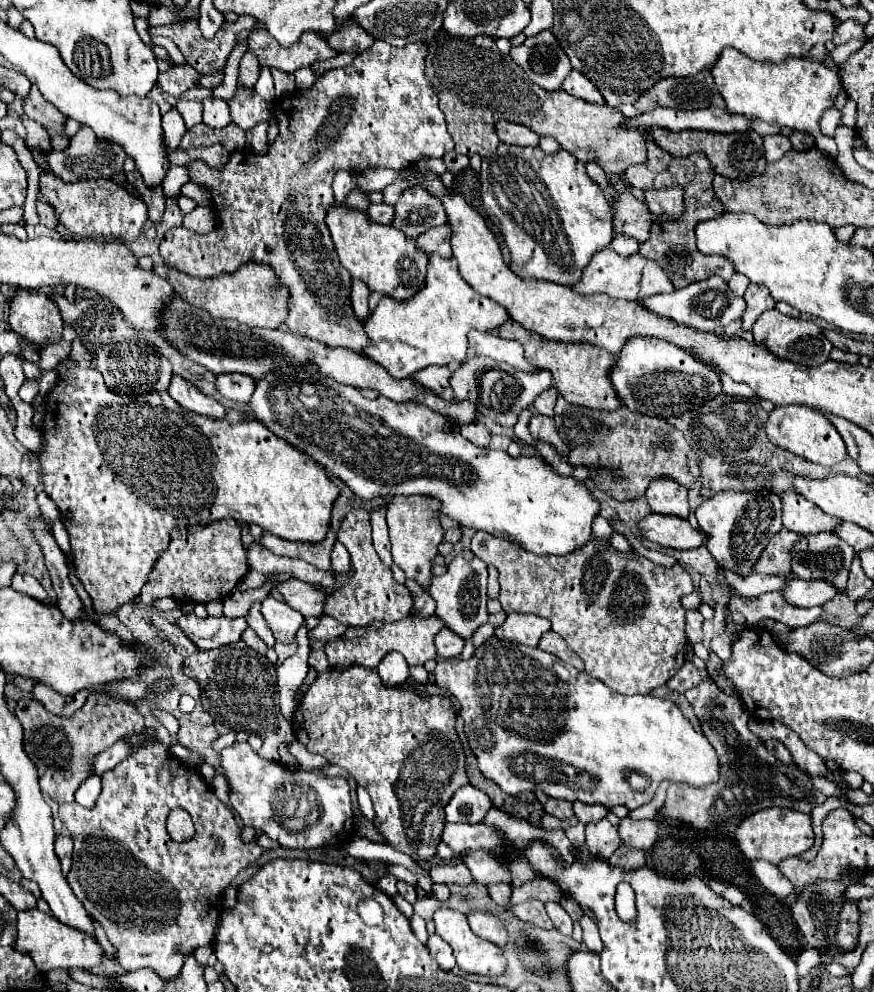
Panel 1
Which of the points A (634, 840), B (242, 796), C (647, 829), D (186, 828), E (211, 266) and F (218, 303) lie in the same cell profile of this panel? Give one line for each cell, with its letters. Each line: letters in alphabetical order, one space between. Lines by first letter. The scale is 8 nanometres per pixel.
A C
B
D
E
F

